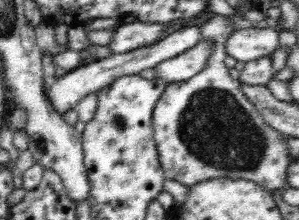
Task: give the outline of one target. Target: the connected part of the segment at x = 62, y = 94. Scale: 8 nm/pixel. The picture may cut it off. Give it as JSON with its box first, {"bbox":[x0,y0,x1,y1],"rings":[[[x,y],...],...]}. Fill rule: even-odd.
{"bbox":[45,26,202,115],"rings":[[[191,26],[176,30],[166,36],[164,39],[128,53],[111,54],[106,59],[88,60],[80,65],[78,68],[71,70],[67,75],[56,77],[55,79],[46,79],[45,92],[47,98],[51,100],[53,108],[63,115],[69,109],[73,109],[79,100],[90,93],[98,93],[101,88],[107,87],[119,77],[124,75],[137,75],[143,69],[153,69],[155,65],[159,65],[161,61],[172,59],[181,53],[192,49],[202,40],[201,30],[199,26]]]}

